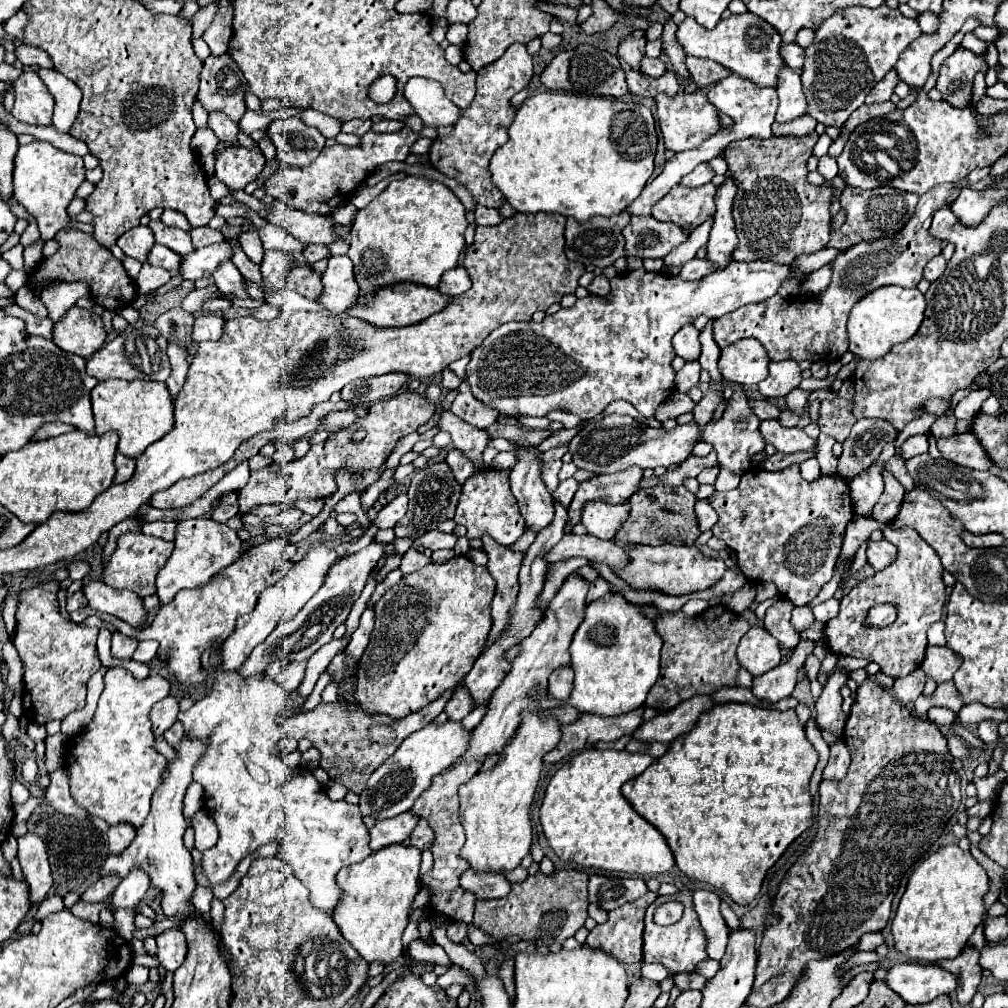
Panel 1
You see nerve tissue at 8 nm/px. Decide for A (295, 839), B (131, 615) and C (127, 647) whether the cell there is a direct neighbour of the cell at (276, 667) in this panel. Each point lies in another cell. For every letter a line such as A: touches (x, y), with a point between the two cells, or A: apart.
A: touches (279, 682)
B: apart
C: apart

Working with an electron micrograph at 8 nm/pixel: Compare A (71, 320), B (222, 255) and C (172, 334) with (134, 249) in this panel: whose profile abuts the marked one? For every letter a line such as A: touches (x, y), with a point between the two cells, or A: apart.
A: apart
B: apart
C: apart

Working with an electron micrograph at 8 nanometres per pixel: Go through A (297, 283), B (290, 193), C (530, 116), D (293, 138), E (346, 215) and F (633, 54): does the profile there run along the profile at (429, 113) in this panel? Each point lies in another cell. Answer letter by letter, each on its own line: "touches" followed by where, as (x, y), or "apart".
A: apart
B: touches (430, 126)
C: apart
D: apart
E: apart
F: apart

